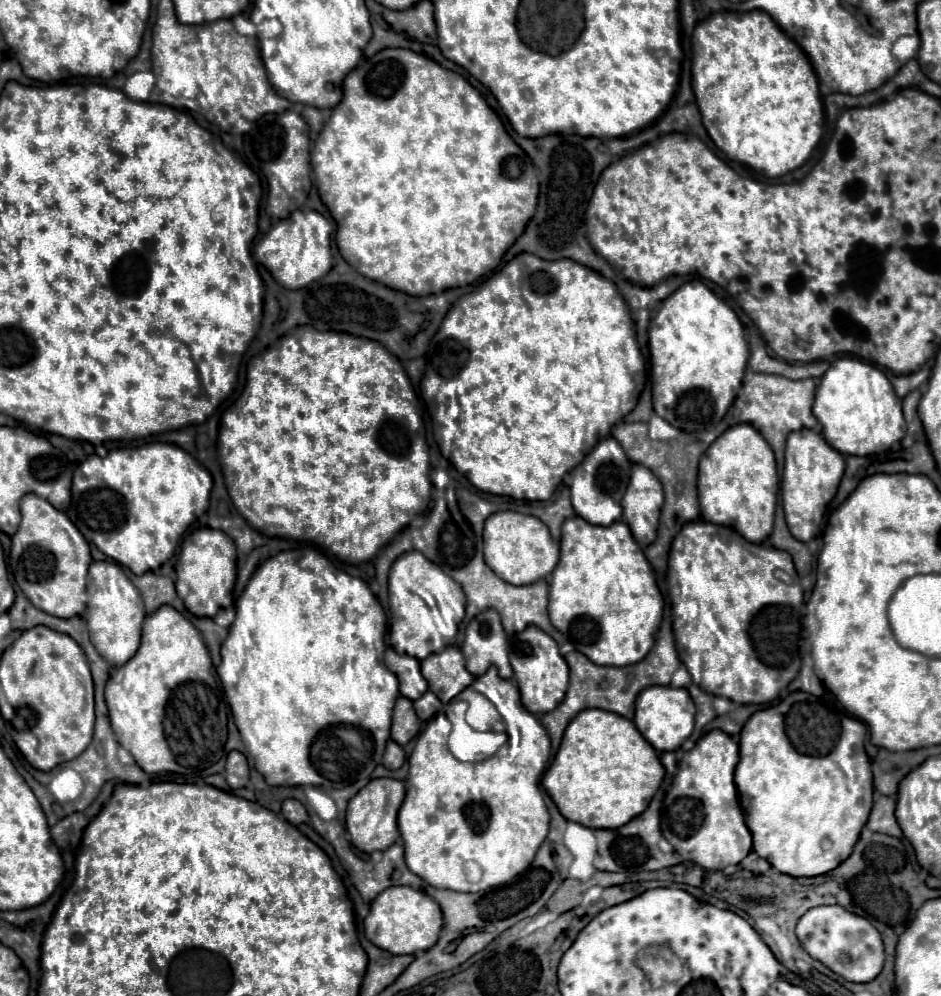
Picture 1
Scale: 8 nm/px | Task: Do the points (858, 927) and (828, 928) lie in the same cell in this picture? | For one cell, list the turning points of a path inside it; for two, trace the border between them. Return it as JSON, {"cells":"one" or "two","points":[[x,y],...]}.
{"cells":"one","points":[[843,924]]}

